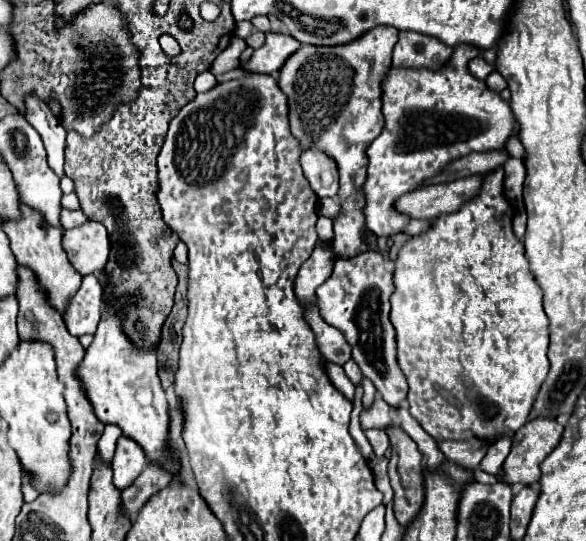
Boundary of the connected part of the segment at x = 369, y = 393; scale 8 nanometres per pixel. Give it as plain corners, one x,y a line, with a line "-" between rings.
366,377
362,379
362,386
364,389
362,405
364,409
367,409
372,405
377,390
373,383

